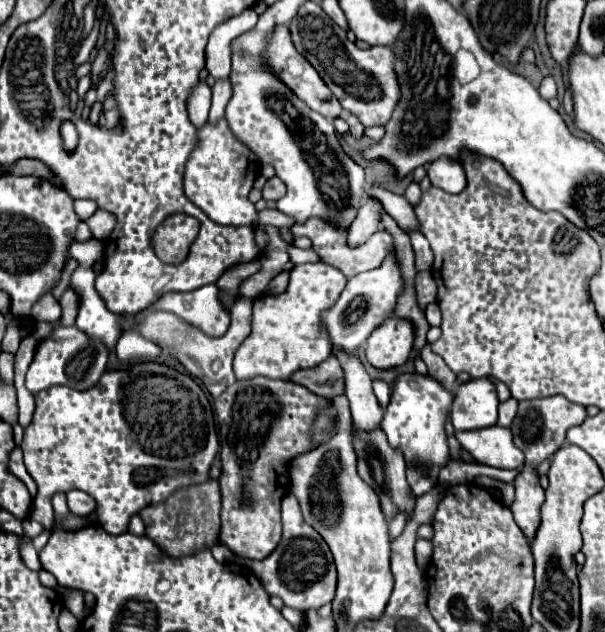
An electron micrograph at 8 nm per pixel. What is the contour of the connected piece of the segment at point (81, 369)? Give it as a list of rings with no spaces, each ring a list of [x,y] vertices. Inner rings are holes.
[[[51,294],[41,296],[41,300],[37,300],[37,304],[33,304],[31,316],[35,316],[35,322],[49,322],[53,330],[47,338],[43,338],[37,344],[33,364],[27,370],[27,382],[25,382],[27,390],[31,394],[37,394],[51,386],[71,386],[75,390],[89,390],[91,386],[95,386],[97,380],[101,378],[101,374],[107,370],[109,348],[105,348],[105,344],[101,344],[101,340],[89,338],[85,332],[81,332],[75,326],[63,326],[61,324],[61,306],[59,306],[57,298],[53,298]]]

